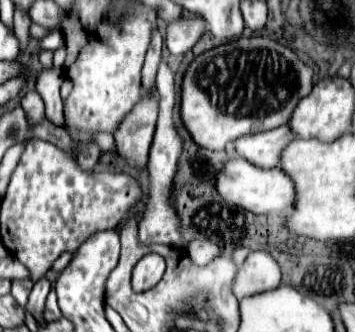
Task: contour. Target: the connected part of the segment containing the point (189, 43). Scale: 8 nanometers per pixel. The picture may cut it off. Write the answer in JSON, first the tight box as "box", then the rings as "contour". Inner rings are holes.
{"box":[166,19,204,55],"contour":[[[186,19],[180,25],[168,25],[166,47],[172,55],[184,55],[194,47],[204,31],[204,19]]]}

